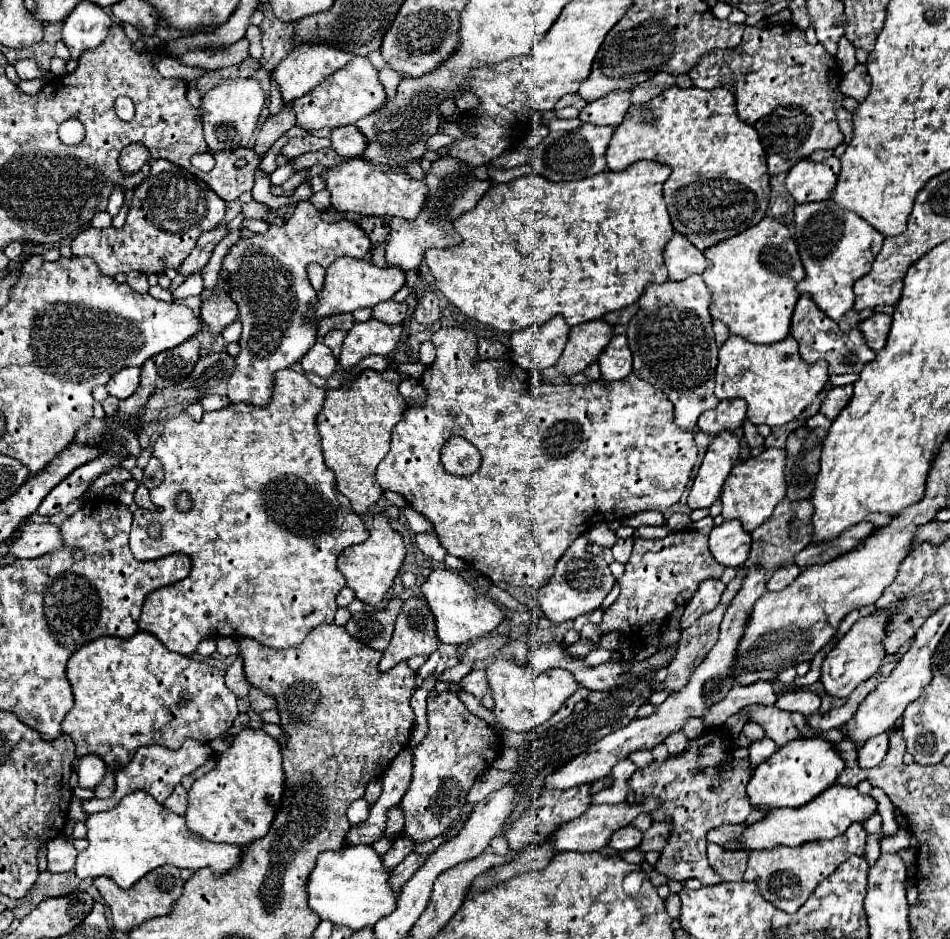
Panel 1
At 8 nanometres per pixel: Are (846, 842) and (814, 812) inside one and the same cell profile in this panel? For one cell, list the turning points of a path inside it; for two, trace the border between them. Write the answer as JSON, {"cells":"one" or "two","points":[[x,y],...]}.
{"cells":"two","points":[[752,851],[773,848],[779,845],[798,847],[809,841],[832,839],[844,833],[849,828],[849,825],[853,823],[865,824]]}

